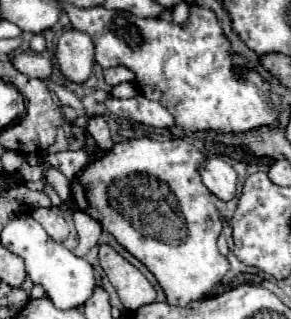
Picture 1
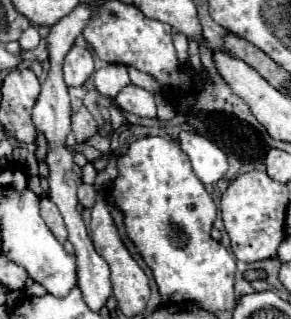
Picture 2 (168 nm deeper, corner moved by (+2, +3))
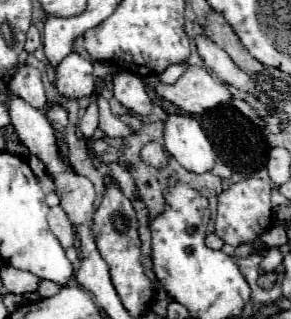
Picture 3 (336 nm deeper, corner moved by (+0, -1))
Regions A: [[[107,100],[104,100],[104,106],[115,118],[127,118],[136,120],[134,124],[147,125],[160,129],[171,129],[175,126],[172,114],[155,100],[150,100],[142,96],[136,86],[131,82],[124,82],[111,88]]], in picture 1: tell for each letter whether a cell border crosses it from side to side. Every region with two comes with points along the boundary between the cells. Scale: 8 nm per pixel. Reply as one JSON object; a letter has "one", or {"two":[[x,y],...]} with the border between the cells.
{"A":{"two":[[139,93],[125,98],[110,95]]}}

